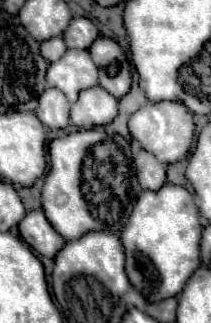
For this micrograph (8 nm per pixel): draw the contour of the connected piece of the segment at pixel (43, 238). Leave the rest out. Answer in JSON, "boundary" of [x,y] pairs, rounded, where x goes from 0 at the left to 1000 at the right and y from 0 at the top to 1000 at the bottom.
{"boundary":[[[204,650],[137,656],[90,693],[100,737],[194,793],[261,799],[261,786],[308,762],[308,743],[270,731],[251,700],[213,681]]]}

